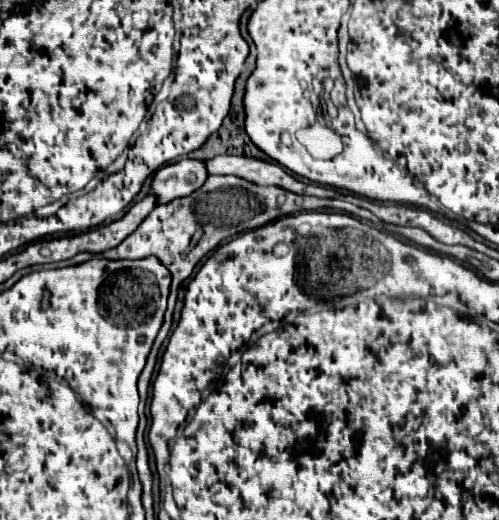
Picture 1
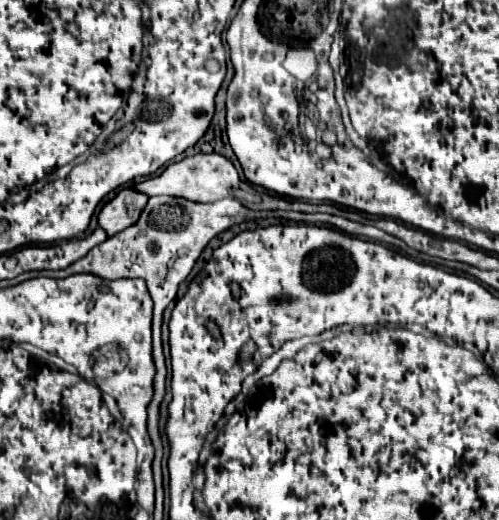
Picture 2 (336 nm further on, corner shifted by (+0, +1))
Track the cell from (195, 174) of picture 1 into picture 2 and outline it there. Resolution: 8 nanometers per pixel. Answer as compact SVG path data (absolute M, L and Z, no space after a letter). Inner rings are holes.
M133 187L121 189L99 213L99 225L107 231L107 235L115 235L123 231L125 227L133 225L141 211L145 209L149 197L145 193L139 193Z

